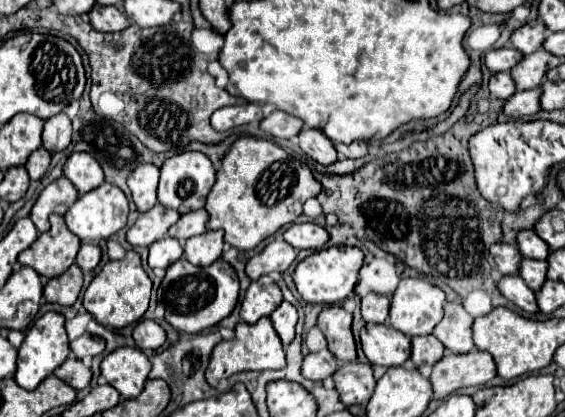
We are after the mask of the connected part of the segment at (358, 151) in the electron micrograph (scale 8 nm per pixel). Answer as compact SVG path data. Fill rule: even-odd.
M353 142L353 144L335 144L335 150L339 152L339 158L363 158L367 156L367 144L365 142Z

